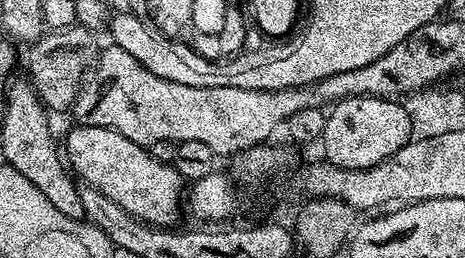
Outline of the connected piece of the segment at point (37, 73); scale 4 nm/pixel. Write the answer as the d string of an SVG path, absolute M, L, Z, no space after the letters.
M75 24L62 30L46 32L27 47L28 78L45 109L53 113L65 113L71 109L86 72L84 68L88 65L91 67L99 57L100 47L96 39L97 35L90 29Z

